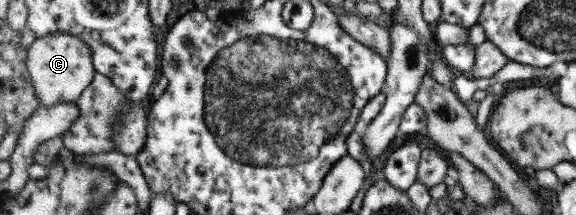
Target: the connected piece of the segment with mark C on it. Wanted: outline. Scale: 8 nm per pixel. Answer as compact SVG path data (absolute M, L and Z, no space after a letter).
M54 33L39 39L33 38L28 43L27 51L27 65L43 107L78 101L97 76L93 50L78 35Z

